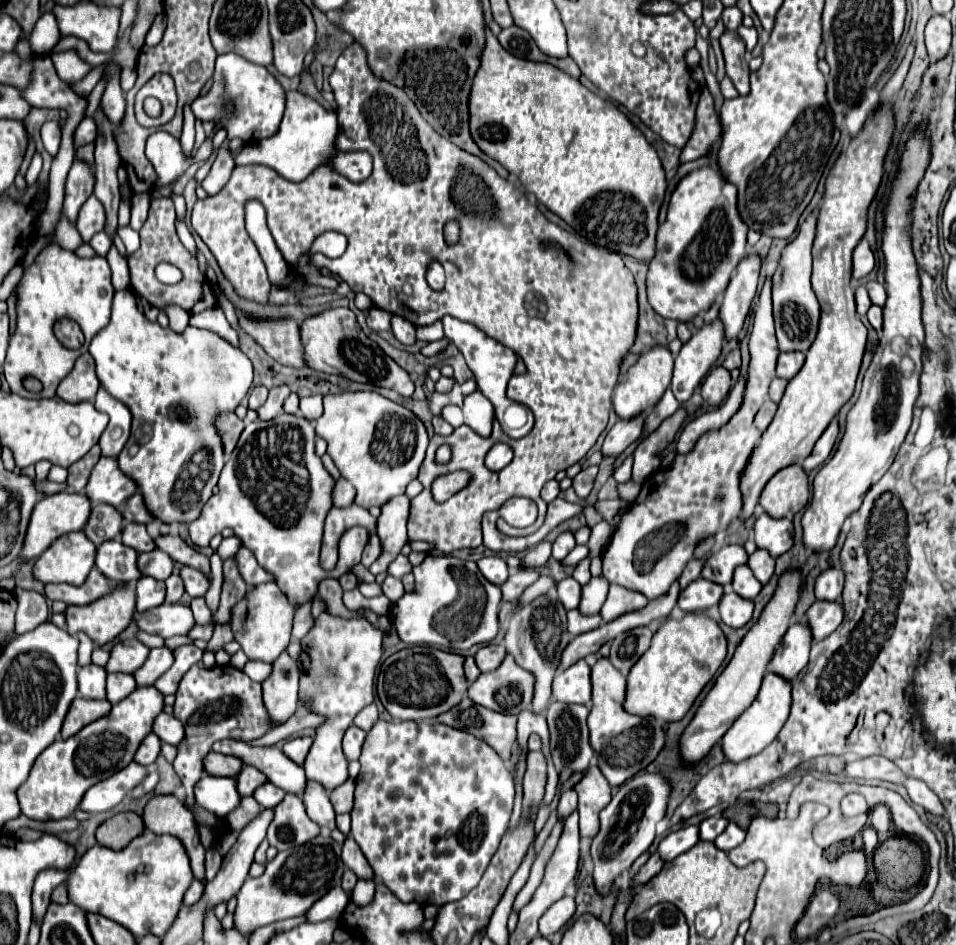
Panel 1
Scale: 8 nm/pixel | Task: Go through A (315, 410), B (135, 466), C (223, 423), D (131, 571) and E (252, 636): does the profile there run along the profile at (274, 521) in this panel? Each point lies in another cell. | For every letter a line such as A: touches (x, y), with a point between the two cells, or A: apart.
A: touches (306, 418)
B: touches (201, 510)
C: touches (237, 441)
D: apart
E: touches (285, 595)

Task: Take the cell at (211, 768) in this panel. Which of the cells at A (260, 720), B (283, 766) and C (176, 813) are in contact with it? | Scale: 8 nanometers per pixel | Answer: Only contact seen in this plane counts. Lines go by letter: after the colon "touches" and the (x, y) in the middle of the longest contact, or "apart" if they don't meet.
A: touches (203, 759)
B: touches (228, 755)
C: apart

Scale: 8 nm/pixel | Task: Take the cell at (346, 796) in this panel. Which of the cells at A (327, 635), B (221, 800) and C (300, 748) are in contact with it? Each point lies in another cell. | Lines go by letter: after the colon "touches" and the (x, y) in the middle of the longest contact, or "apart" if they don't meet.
A: touches (340, 784)
B: apart
C: apart

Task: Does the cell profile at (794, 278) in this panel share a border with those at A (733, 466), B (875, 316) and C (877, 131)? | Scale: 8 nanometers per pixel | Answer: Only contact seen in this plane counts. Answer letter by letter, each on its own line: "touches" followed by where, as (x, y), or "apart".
A: touches (772, 315)
B: apart
C: touches (812, 286)

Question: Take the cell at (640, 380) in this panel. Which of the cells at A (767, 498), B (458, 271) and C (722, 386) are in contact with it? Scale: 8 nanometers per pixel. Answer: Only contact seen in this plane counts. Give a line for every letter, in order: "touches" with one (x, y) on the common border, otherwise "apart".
A: apart
B: touches (613, 391)
C: apart

